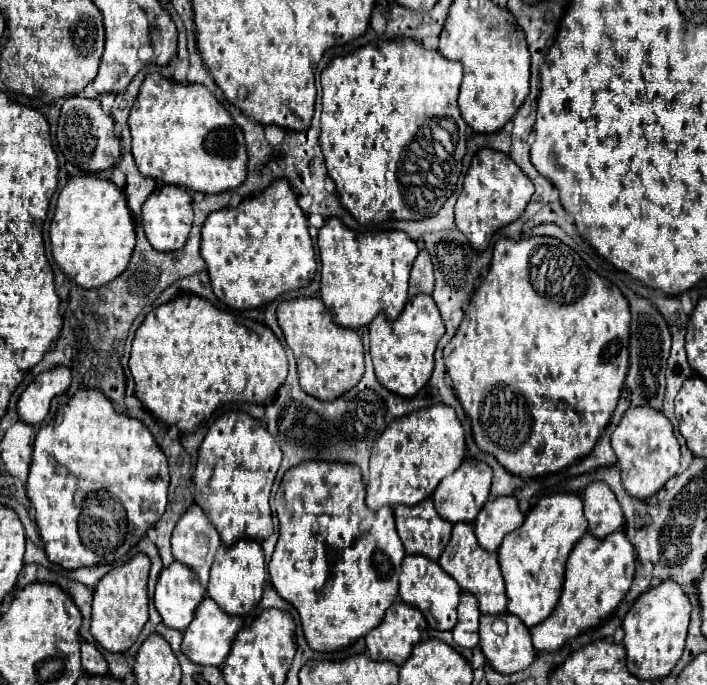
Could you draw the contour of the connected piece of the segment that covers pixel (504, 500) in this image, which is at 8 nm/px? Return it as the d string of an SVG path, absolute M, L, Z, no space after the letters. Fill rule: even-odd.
M504 495L490 499L482 511L478 513L474 521L474 533L478 537L478 543L486 551L496 551L510 531L520 527L524 521L524 515L518 507L516 497Z

